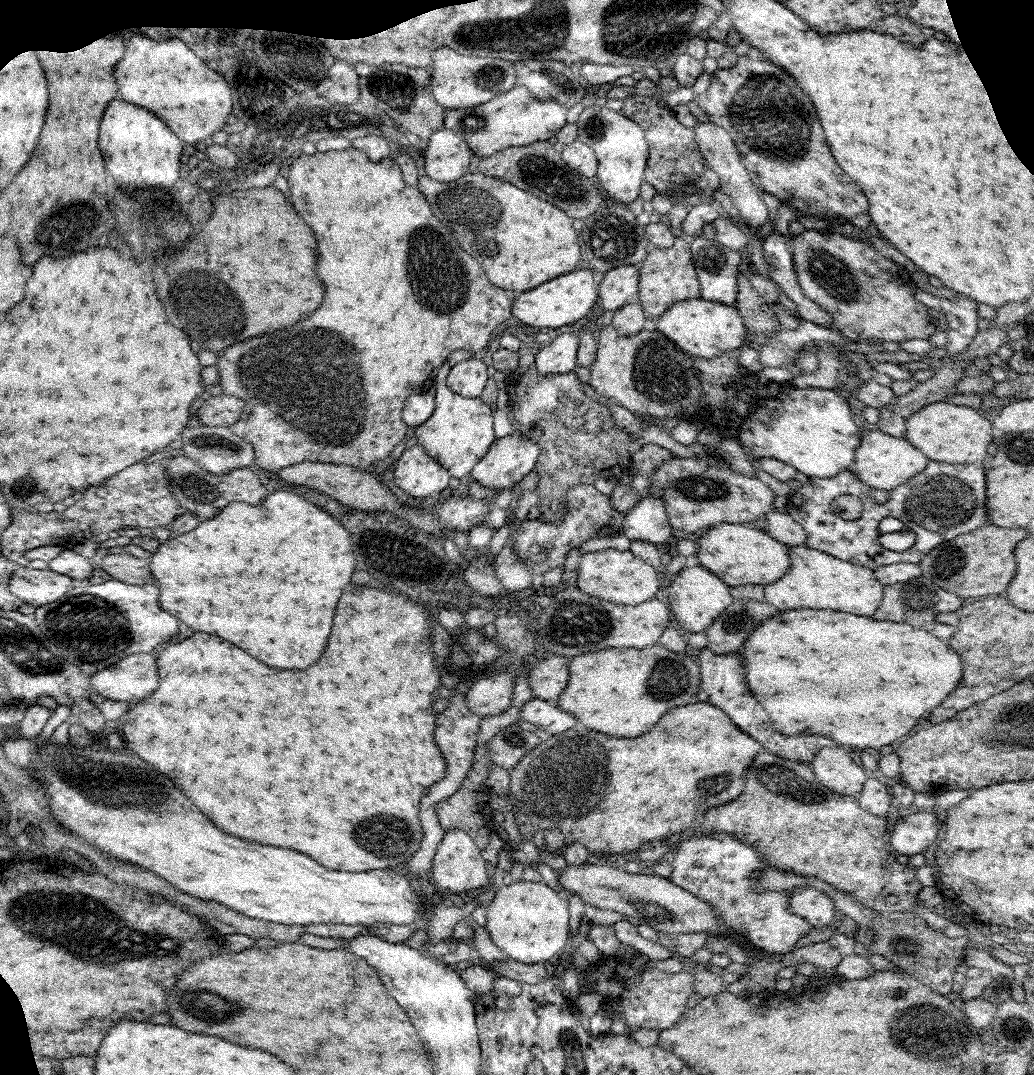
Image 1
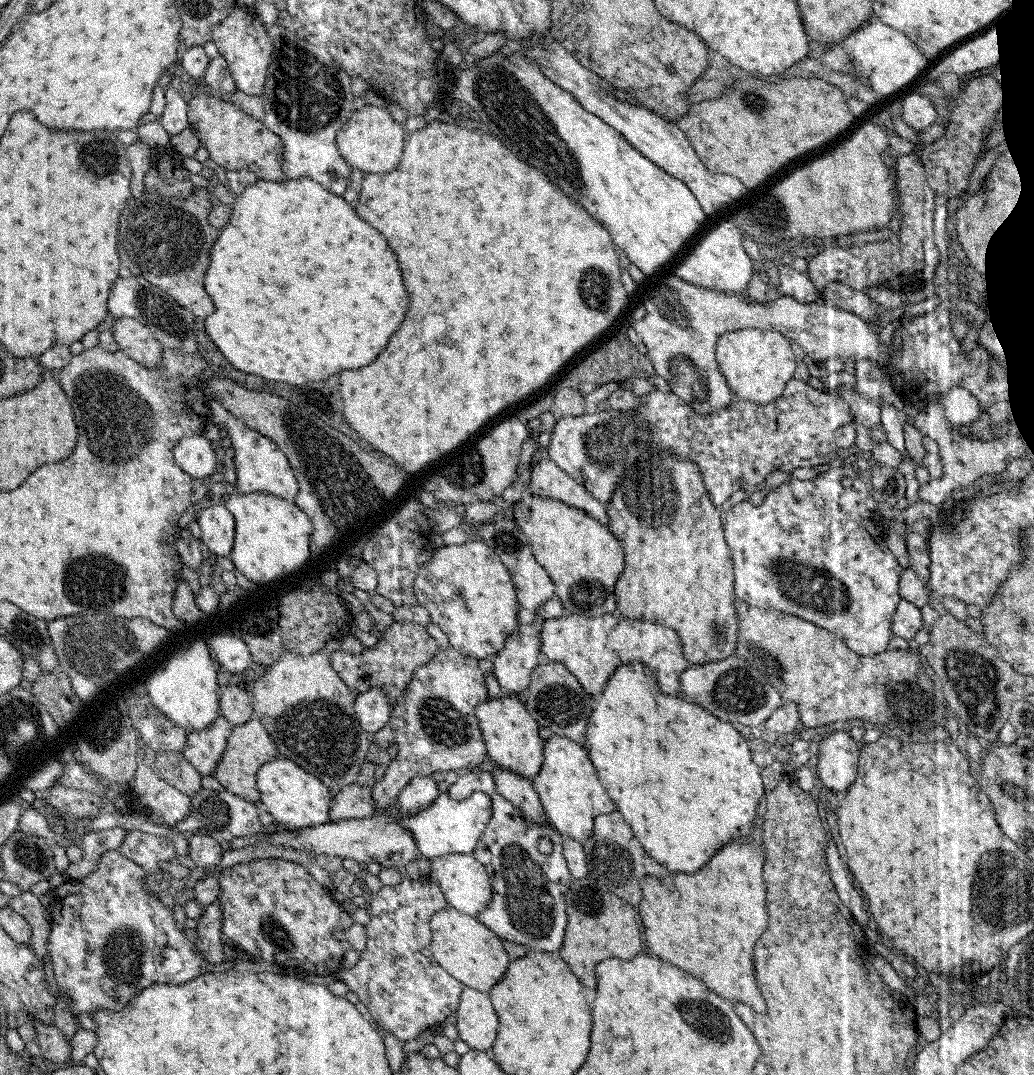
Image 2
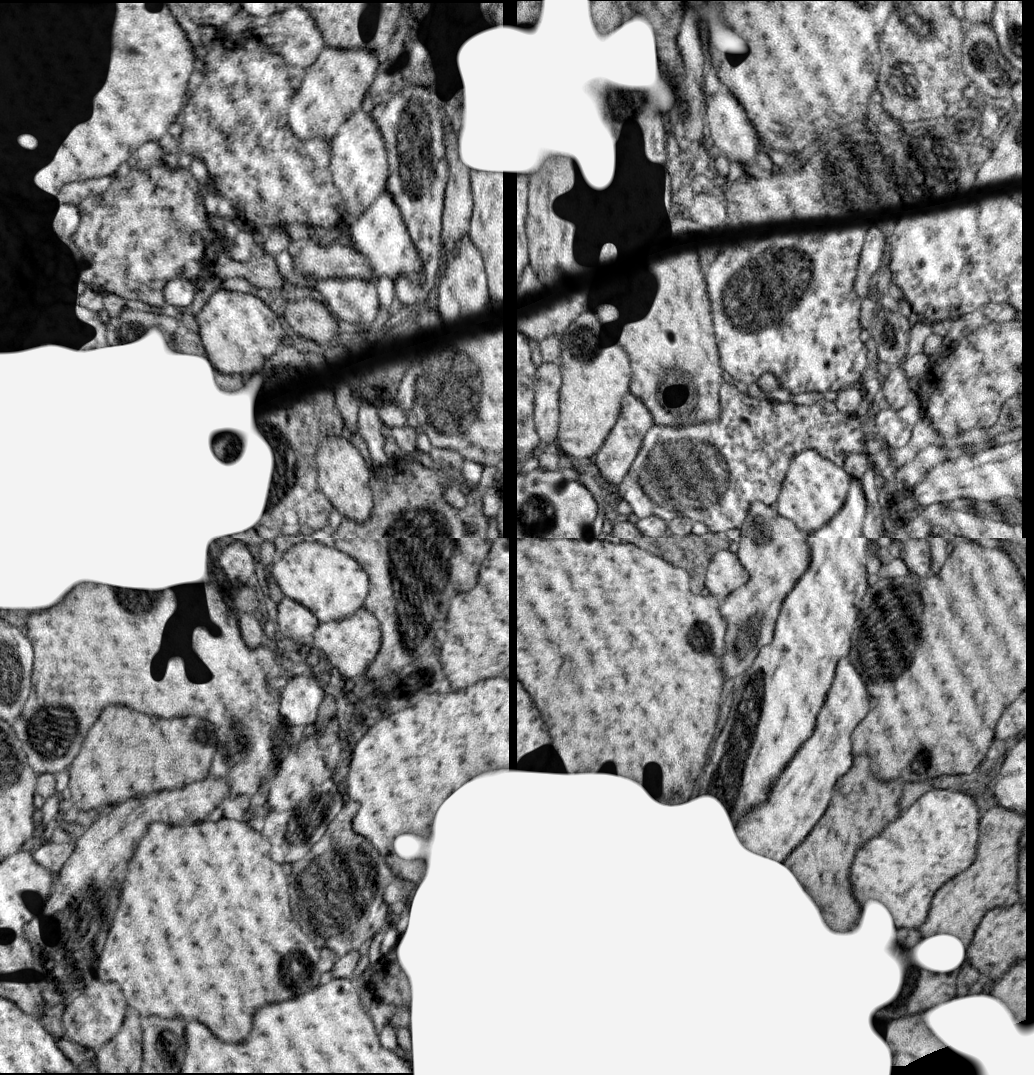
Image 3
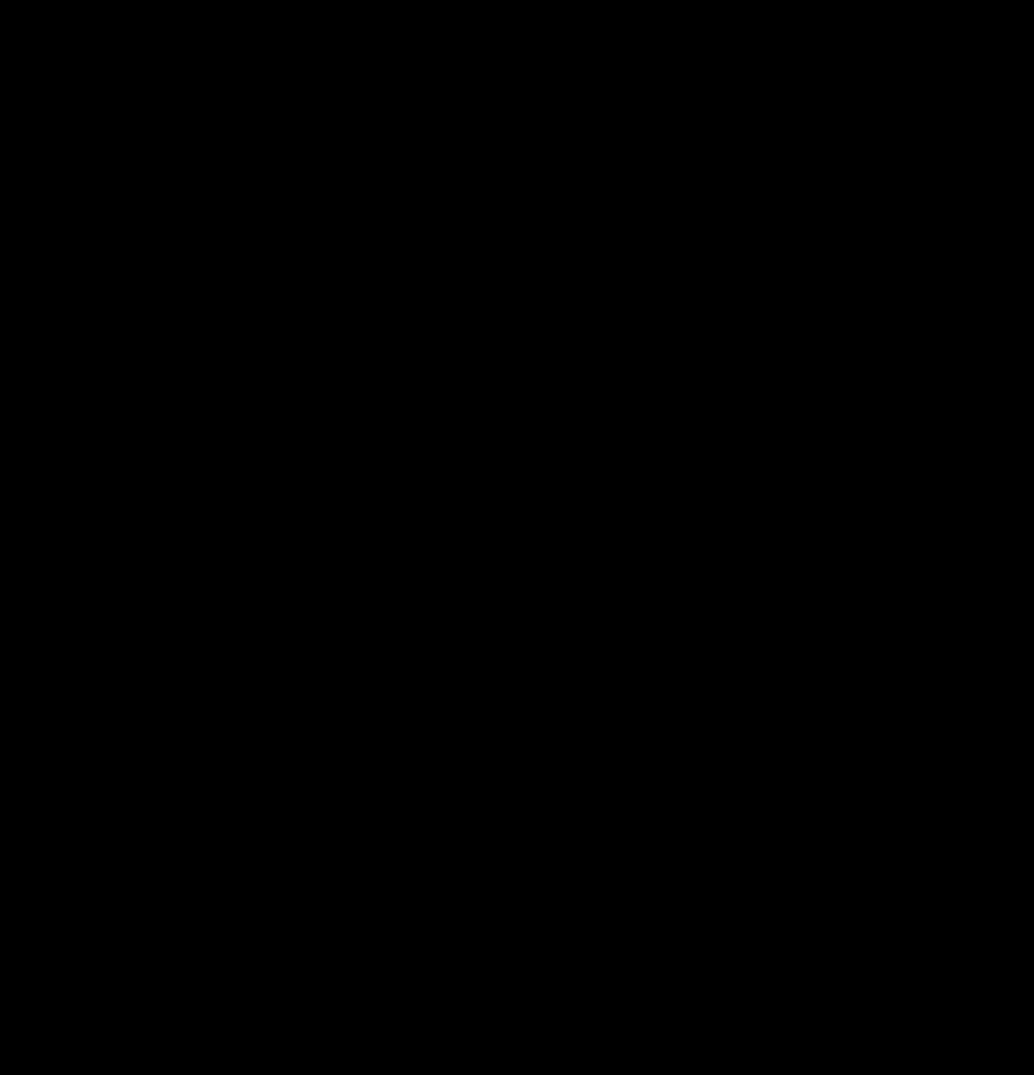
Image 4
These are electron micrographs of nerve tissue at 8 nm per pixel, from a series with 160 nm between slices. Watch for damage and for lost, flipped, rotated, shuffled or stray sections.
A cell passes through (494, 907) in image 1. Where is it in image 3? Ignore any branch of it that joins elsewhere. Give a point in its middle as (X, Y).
(812, 489)

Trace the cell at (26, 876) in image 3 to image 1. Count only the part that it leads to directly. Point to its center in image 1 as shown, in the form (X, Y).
(137, 148)

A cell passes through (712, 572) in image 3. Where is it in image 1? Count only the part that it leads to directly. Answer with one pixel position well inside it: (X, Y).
(460, 866)

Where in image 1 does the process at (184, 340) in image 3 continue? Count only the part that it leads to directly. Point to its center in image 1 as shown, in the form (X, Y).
(667, 276)

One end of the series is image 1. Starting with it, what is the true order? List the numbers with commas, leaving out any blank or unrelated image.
1, 2, 3

